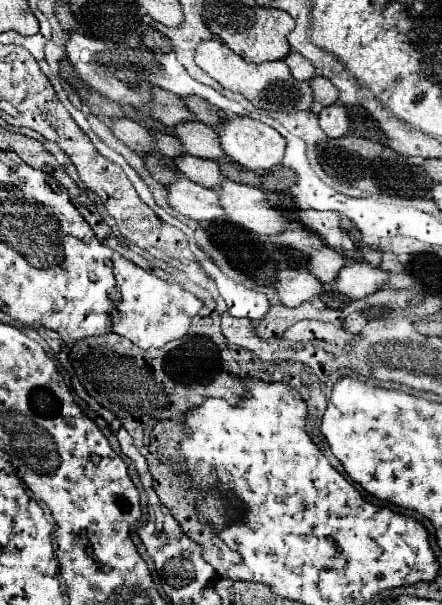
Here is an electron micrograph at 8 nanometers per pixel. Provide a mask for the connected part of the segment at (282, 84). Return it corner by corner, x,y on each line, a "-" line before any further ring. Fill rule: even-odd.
210,39
206,43
200,43
196,47
194,61
212,79
216,79
224,89
242,93
258,109
264,109
264,111
304,111
304,109
310,109
314,103
312,89
308,87
308,83
296,81
290,75
284,61
260,63
260,65
246,63
240,55
236,55
232,49
228,49
220,39

